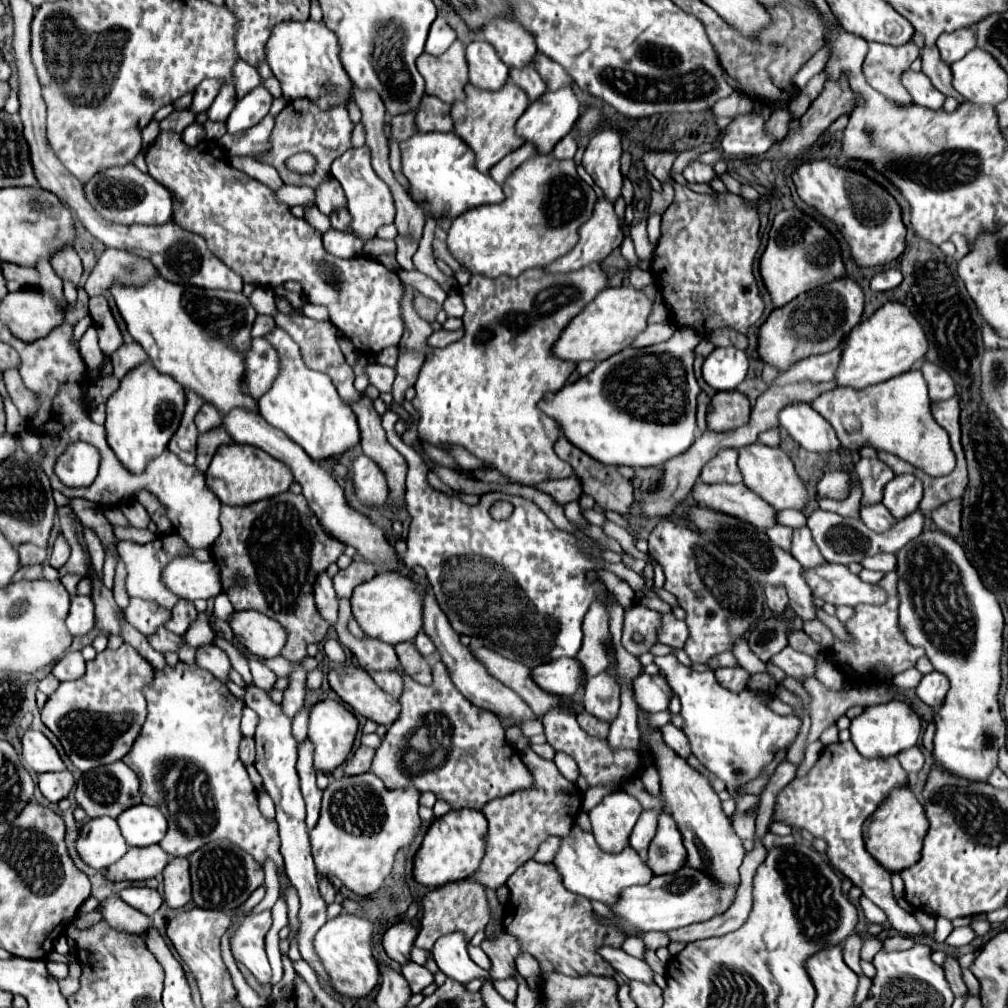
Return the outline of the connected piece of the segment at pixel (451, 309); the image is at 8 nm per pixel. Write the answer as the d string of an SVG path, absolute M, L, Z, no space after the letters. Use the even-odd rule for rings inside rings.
M449 293L447 299L445 299L445 303L443 303L443 309L445 309L447 315L463 317L465 307L463 307L463 299L461 299L461 295L459 295L459 293Z

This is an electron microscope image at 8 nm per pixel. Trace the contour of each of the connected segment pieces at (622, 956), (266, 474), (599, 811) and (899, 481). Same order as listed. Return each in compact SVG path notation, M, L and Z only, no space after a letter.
M601 947L599 953L615 967L617 973L625 975L627 979L635 979L641 983L655 983L655 971L641 959L627 955L623 949L613 949L613 947Z
M231 443L219 447L215 459L211 461L211 467L205 471L205 479L207 487L225 505L251 505L255 501L269 499L277 493L287 491L293 483L291 469L285 463L279 463L279 459L245 443Z
M625 791L607 795L597 807L589 811L591 833L599 847L607 853L621 853L629 845L629 835L643 807Z
M897 475L883 489L883 505L899 521L911 515L923 495L923 485L913 475Z

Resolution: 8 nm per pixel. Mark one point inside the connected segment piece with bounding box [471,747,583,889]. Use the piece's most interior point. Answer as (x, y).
(518, 824)

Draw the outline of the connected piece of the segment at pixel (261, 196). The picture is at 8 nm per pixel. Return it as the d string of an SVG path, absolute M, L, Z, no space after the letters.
M159 131L153 145L145 151L145 163L149 175L159 181L173 199L173 223L185 231L197 233L207 241L207 247L213 255L217 255L229 269L243 277L243 283L255 287L271 287L277 289L287 281L297 281L303 287L303 293L309 303L325 305L331 315L331 323L345 333L345 337L353 343L355 351L361 355L379 353L385 347L399 345L403 335L403 317L401 317L401 299L403 299L403 283L399 281L395 271L389 271L381 263L369 257L351 257L341 259L329 255L321 243L321 233L313 229L305 219L297 219L291 215L289 207L279 203L269 187L251 179L239 169L233 169L225 157L215 151L215 147L197 145L189 147L183 143L181 133Z

